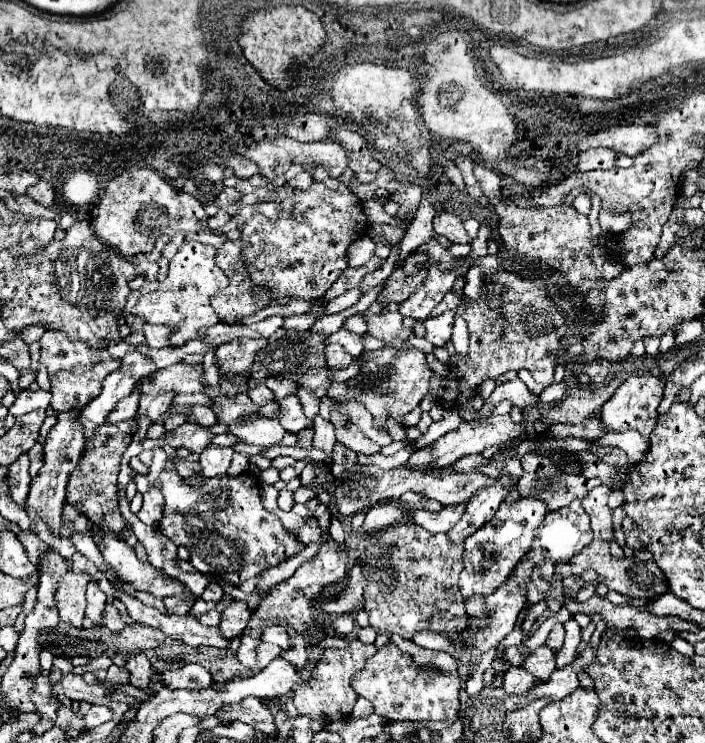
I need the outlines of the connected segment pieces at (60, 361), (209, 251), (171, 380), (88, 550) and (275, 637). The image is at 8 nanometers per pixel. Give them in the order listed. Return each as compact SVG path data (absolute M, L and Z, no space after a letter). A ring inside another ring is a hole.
M45 331L41 337L41 359L39 363L47 367L51 381L51 407L55 411L69 411L73 407L83 407L87 401L95 399L101 389L103 377L119 369L119 359L111 359L107 351L91 351L85 343L69 339L61 331Z
M183 243L169 263L175 263L173 273L167 275L159 289L139 299L137 307L133 309L133 315L143 317L145 323L151 325L173 327L173 331L169 333L169 343L177 347L185 345L191 339L197 339L201 335L201 329L219 323L211 307L211 297L227 287L227 277L215 265L215 249L203 243Z
M177 363L165 369L159 369L151 373L151 377L145 377L137 389L141 395L155 395L155 393L197 393L201 391L201 379L203 379L203 369L187 365L187 363Z
M73 531L73 533L71 533L71 541L73 541L75 549L77 549L81 555L85 555L89 561L95 563L95 567L97 567L99 573L103 573L103 575L107 573L107 565L103 565L103 555L99 553L99 549L95 547L95 543L93 543L93 539L91 539L89 535L81 535L81 533Z
M267 627L263 631L263 641L269 641L269 643L275 643L279 645L281 649L287 649L289 641L287 641L287 633L283 627Z

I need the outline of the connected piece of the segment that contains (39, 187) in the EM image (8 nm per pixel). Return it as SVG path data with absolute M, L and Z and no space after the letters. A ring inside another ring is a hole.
M39 181L37 185L29 187L29 189L27 189L27 195L29 195L29 197L35 201L35 203L45 205L45 207L49 207L49 205L55 201L53 187L51 187L47 181Z

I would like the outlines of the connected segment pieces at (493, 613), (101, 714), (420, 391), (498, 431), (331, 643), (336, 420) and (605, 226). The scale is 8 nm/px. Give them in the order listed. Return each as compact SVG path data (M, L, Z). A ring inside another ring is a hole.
M525 555L523 561L519 561L515 571L511 573L511 577L507 579L507 583L493 595L485 597L491 625L485 631L479 631L477 635L463 631L461 637L469 645L475 645L485 651L485 649L495 647L505 635L513 631L517 623L517 615L523 609L525 599L527 599L527 583L531 581L533 567L535 563L531 563L531 559Z
M91 705L89 713L83 717L83 723L85 725L91 725L91 727L97 727L97 725L103 725L111 719L111 709L109 707L103 707L103 705Z
M383 347L383 349L377 349L377 351L365 351L361 371L365 371L365 369L369 369L371 375L381 373L381 371L391 371L389 381L385 381L377 387L379 393L393 395L397 399L395 405L389 411L391 417L403 417L405 413L409 413L411 409L415 409L419 405L423 395L429 391L429 379L431 379L431 373L433 373L429 369L429 365L425 363L425 355L421 351L417 351L415 347L409 347L407 351L399 351L399 349L393 349L393 347Z
M501 401L489 419L485 419L483 423L479 425L471 425L471 423L461 423L455 431L449 431L447 435L443 435L439 441L415 451L407 465L409 467L417 467L417 469L425 469L425 471L431 471L431 469L441 469L441 467L447 467L451 463L455 463L459 457L463 455L471 455L471 453L481 453L485 447L491 447L491 445L499 445L503 441L509 441L517 431L519 431L519 425L511 419L509 415L511 411L511 403L509 401Z
M333 637L333 638L326 638L321 642L312 645L313 648L316 649L325 649L327 647L343 649L346 648L349 644L349 641L343 637Z
M331 411L331 423L335 428L336 441L345 445L347 449L355 451L355 453L365 453L365 455L373 455L377 453L381 447L373 441L369 441L363 433L352 423L349 422L348 417L341 415L339 411Z
M599 209L599 225L603 231L609 233L623 233L627 225L631 225L631 217L627 213L607 213L607 209Z

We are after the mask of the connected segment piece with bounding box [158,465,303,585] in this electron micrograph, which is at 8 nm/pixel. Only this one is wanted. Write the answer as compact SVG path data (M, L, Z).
M170 465L164 468L158 480L162 486L162 493L165 493L165 509L159 521L159 531L165 533L165 537L169 537L177 547L187 547L191 553L191 565L201 573L221 575L239 585L259 575L263 569L279 565L281 561L303 551L303 545L283 529L279 517L263 507L259 497L259 481L251 473L243 473L237 477L219 475L205 478L201 487L195 489L177 473L174 465Z

